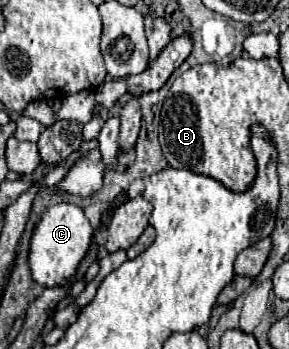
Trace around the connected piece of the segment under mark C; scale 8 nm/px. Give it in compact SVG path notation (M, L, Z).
M57 203L43 211L29 241L29 269L33 279L43 287L55 287L69 281L79 261L85 257L93 239L93 227L83 209L73 203Z

